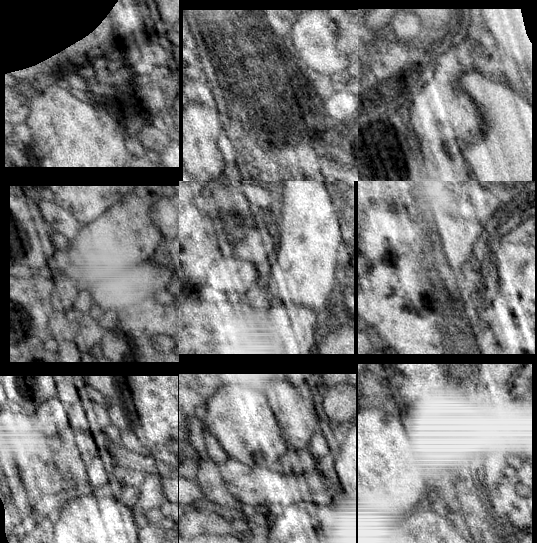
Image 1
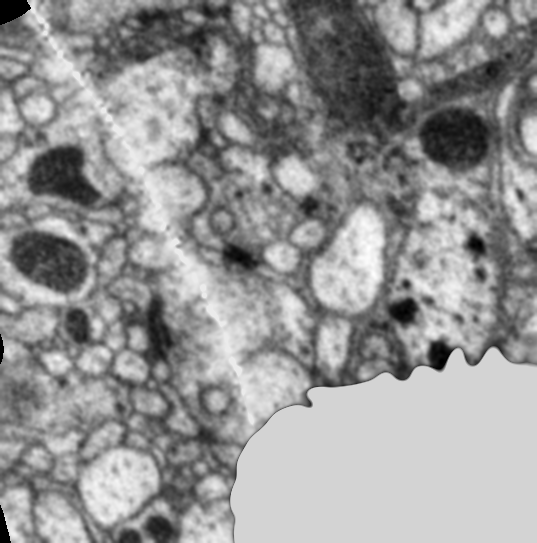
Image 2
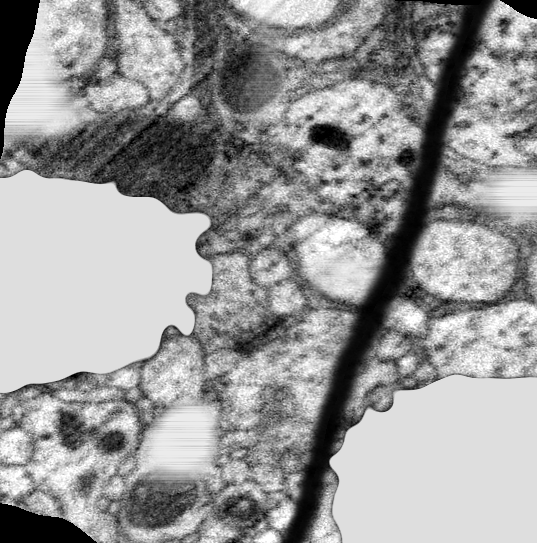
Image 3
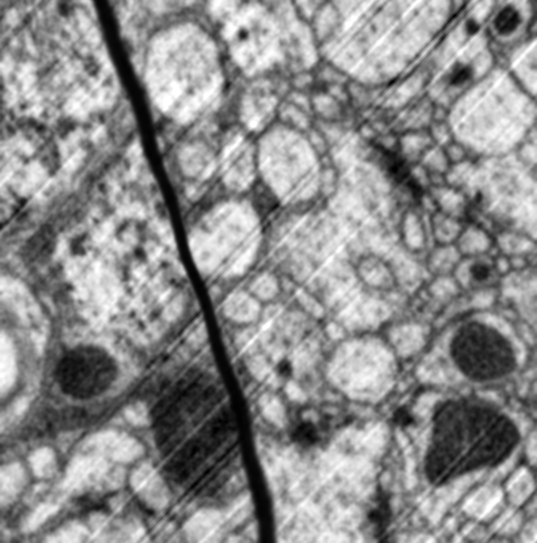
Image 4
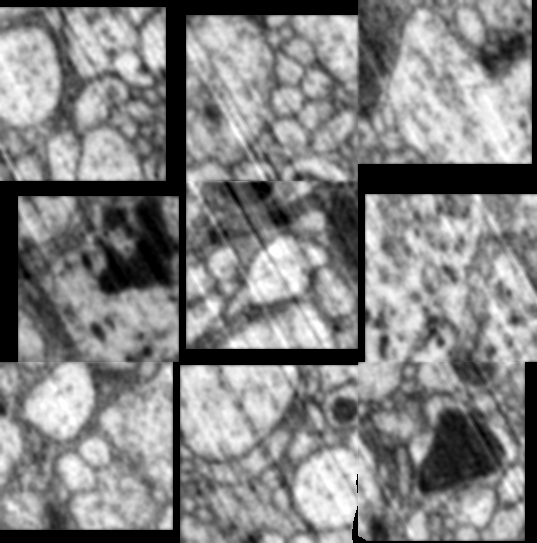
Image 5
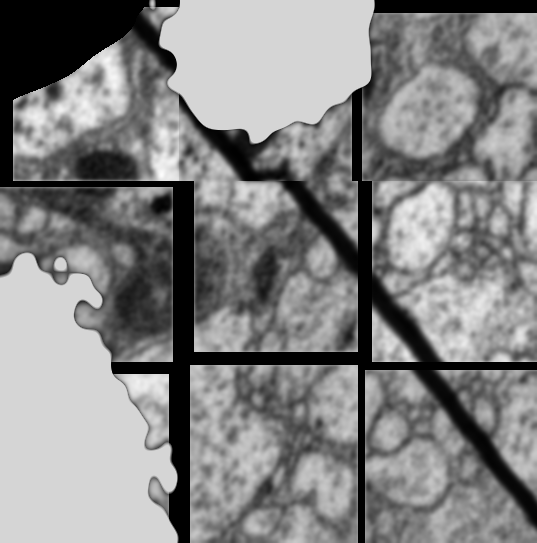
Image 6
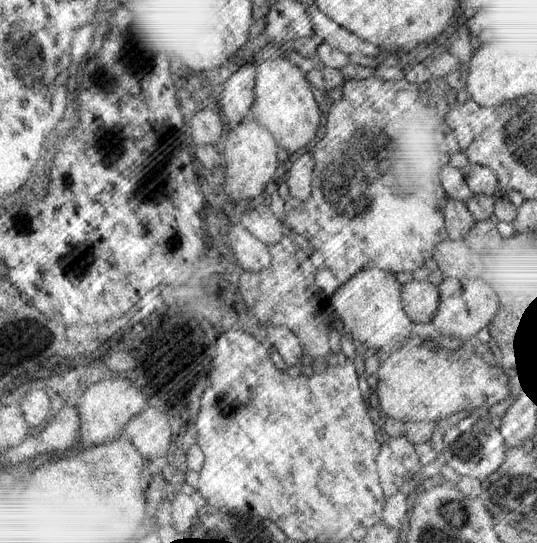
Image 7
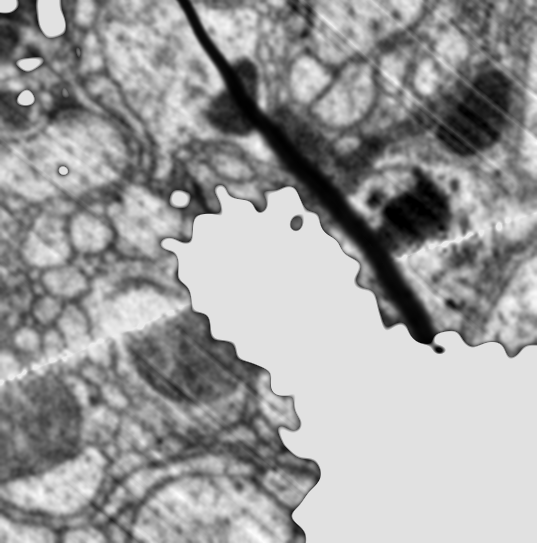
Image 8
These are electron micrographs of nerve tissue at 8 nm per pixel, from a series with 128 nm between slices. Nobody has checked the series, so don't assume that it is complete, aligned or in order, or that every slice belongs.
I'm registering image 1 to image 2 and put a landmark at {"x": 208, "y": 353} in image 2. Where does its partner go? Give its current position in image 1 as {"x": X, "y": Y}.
{"x": 161, "y": 398}

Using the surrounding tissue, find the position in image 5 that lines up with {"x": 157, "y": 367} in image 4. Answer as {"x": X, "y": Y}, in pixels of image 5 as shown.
{"x": 330, "y": 182}

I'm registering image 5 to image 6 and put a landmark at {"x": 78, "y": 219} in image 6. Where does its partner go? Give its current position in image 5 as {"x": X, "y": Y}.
{"x": 260, "y": 222}

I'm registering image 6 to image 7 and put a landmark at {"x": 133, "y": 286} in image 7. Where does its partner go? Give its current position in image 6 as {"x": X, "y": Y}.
{"x": 221, "y": 192}

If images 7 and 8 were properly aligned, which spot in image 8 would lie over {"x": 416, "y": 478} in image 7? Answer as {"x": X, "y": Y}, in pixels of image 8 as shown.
{"x": 60, "y": 60}

